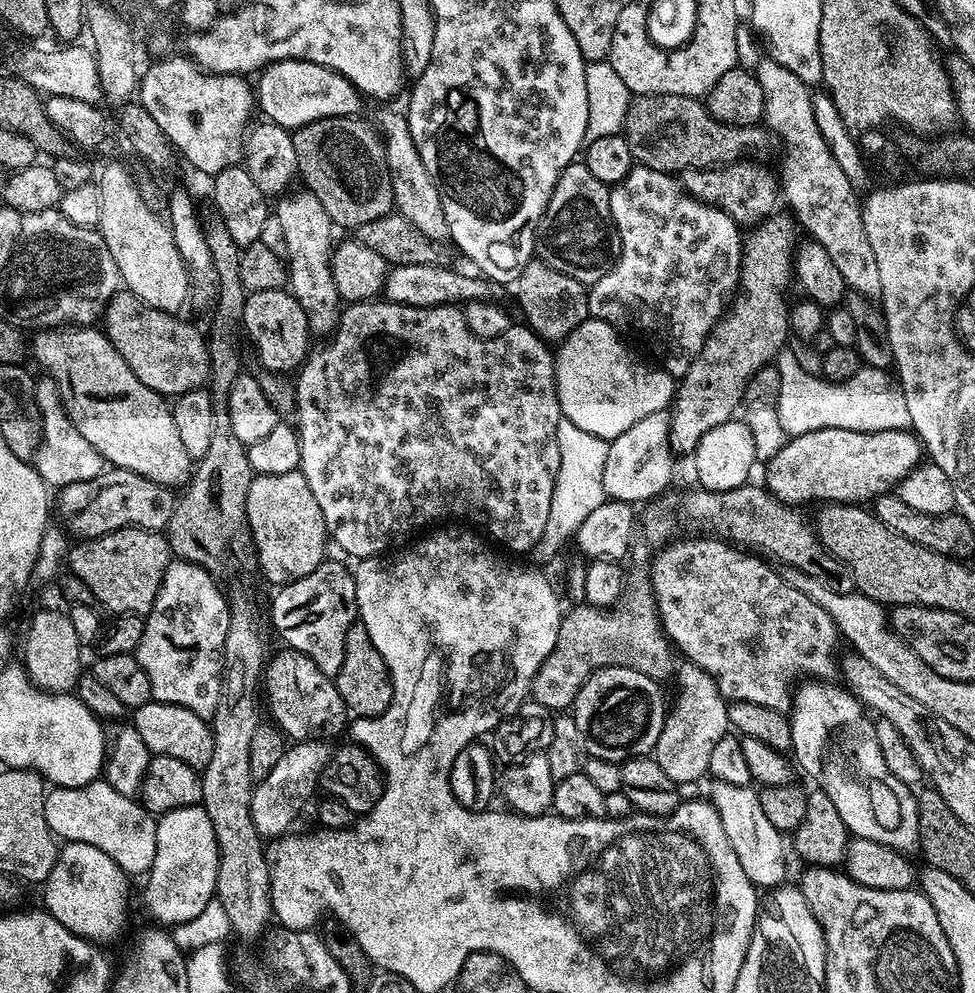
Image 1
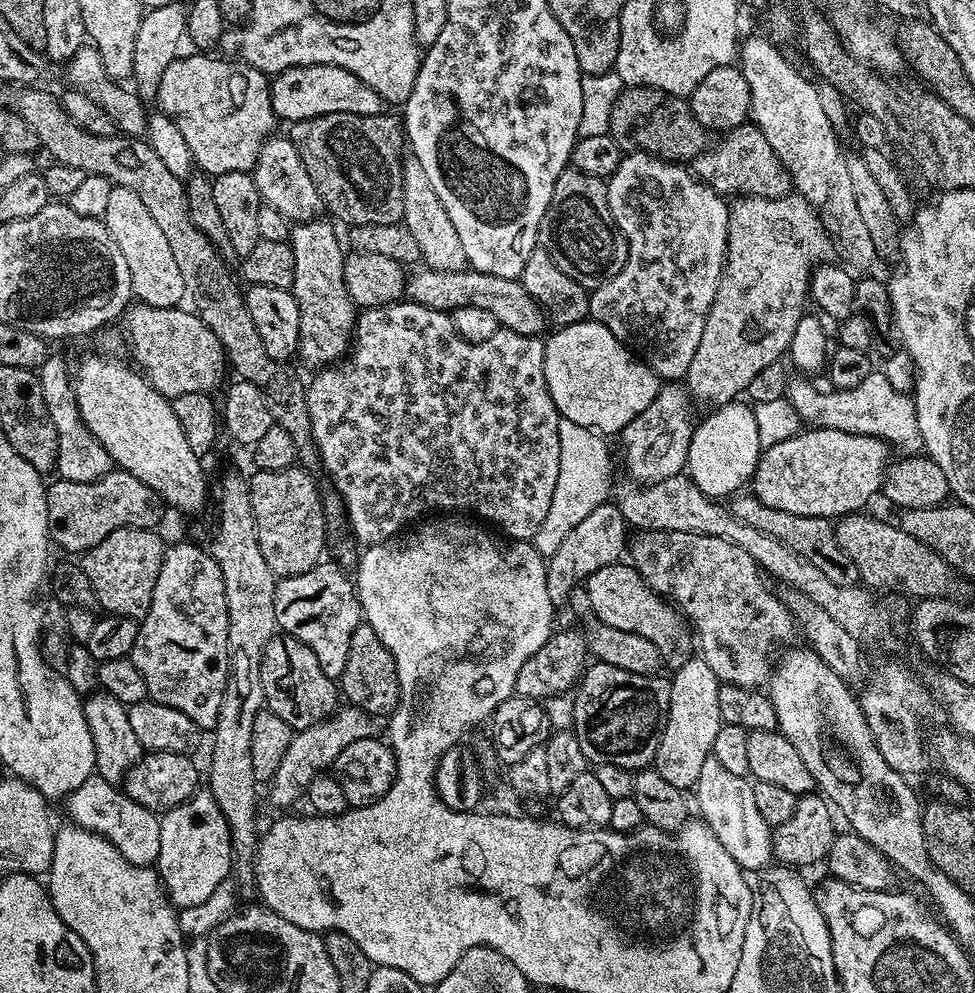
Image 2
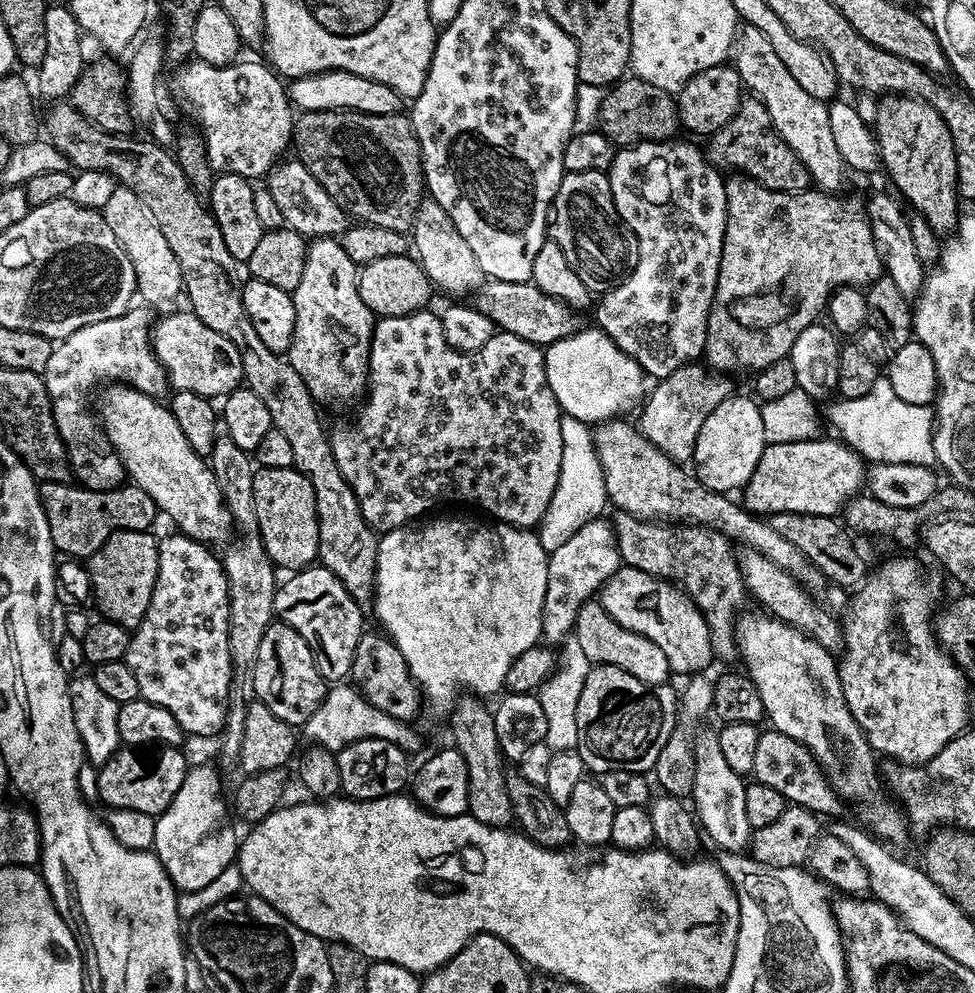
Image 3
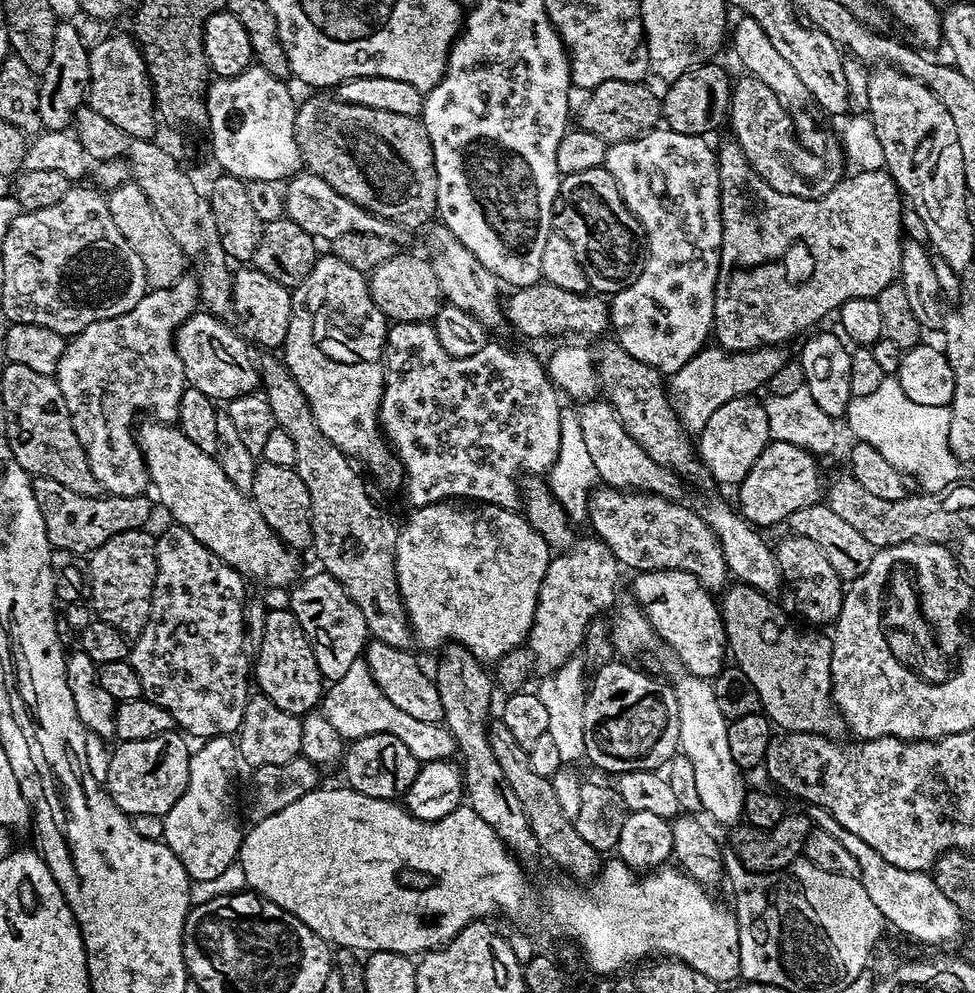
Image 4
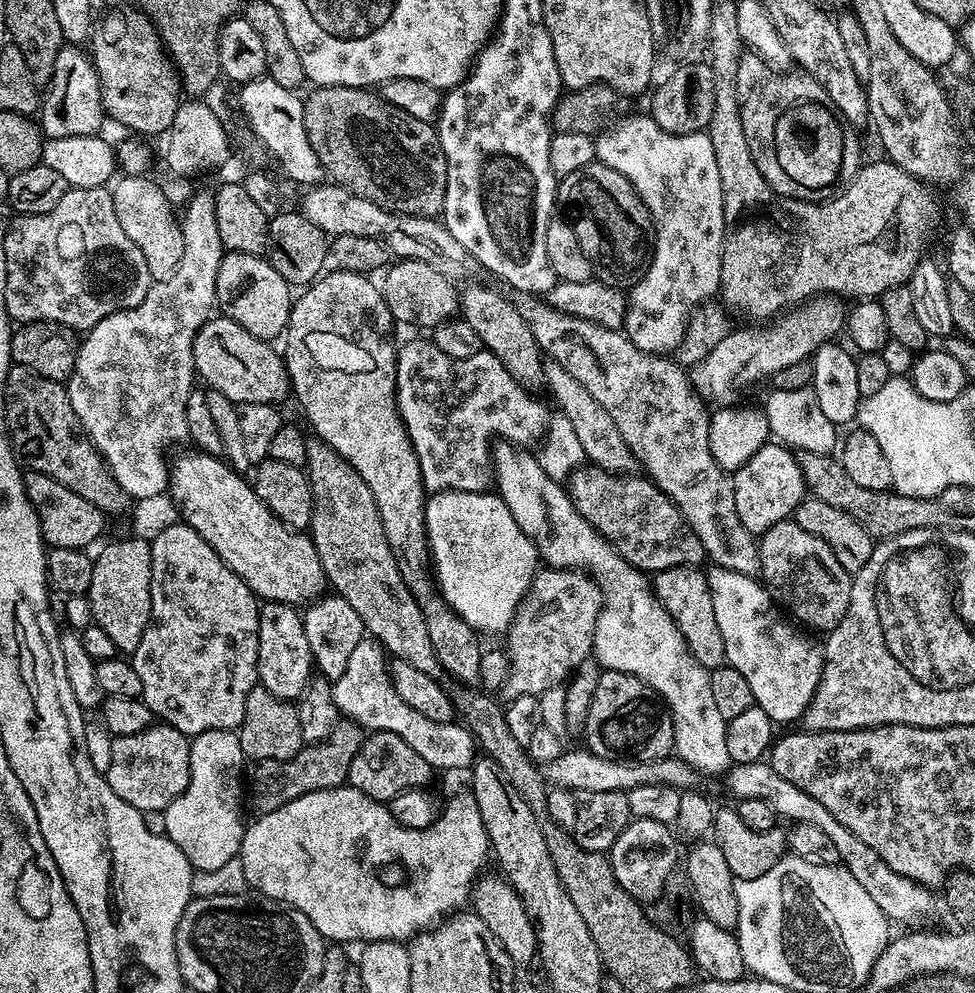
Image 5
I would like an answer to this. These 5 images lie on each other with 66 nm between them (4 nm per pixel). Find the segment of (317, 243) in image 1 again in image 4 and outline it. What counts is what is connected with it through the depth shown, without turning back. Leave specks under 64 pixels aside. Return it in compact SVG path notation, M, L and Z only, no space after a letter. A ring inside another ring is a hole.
M325 254L325 256L321 255L317 259L315 266L310 270L310 274L306 274L305 280L296 288L291 289L291 294L290 330L286 330L282 359L284 365L290 370L294 382L298 382L302 394L306 394L306 402L310 402L310 410L314 410L314 422L318 422L318 430L322 430L322 434L326 434L326 438L330 438L330 442L334 442L334 446L338 446L338 450L342 450L350 458L355 458L361 465L364 463L368 467L369 473L367 472L367 475L369 477L372 475L382 487L399 489L404 483L404 467L400 465L400 460L393 452L392 445L385 440L384 434L380 430L380 403L384 393L384 343L388 337L390 321L388 317L382 314L382 310L378 310L378 306L370 294L368 276L354 270L354 266L346 266L346 262L342 262L342 258Z

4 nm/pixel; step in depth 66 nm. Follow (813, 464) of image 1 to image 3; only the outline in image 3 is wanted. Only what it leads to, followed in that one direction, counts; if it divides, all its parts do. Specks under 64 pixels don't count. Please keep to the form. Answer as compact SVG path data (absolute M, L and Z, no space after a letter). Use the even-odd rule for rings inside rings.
M817 438L806 442L768 444L742 489L742 503L750 512L770 518L779 512L836 516L866 484L866 461L843 440Z

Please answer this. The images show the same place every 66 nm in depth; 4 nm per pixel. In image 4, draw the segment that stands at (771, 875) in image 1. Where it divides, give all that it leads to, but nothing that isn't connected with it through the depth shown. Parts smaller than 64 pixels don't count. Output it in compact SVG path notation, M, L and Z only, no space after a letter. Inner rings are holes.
M680 674L676 684L671 685L672 693L678 702L678 722L680 723L679 751L694 766L695 785L698 797L705 813L709 812L720 824L735 825L744 814L745 773L730 758L730 740L728 738L728 721L718 710L714 690L709 681Z

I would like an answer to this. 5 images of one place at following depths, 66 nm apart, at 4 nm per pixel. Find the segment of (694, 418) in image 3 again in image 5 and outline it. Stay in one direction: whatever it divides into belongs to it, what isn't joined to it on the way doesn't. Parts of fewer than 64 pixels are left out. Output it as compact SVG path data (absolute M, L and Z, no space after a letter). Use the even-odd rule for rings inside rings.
M829 295L805 302L765 323L755 332L752 328L732 330L728 336L710 350L710 354L690 368L692 389L696 395L711 402L735 388L744 388L747 384L767 381L778 370L794 366L794 362L805 362L816 352L818 346L835 341L836 336L845 331L846 308L839 299Z

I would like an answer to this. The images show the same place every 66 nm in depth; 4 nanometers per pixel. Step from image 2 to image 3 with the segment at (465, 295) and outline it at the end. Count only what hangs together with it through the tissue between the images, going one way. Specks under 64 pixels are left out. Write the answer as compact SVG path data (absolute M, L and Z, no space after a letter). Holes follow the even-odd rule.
M491 278L474 293L474 307L486 318L490 318L501 332L509 332L531 344L547 346L579 332L582 327L581 313L573 310L569 304L538 290L531 282L502 282Z

